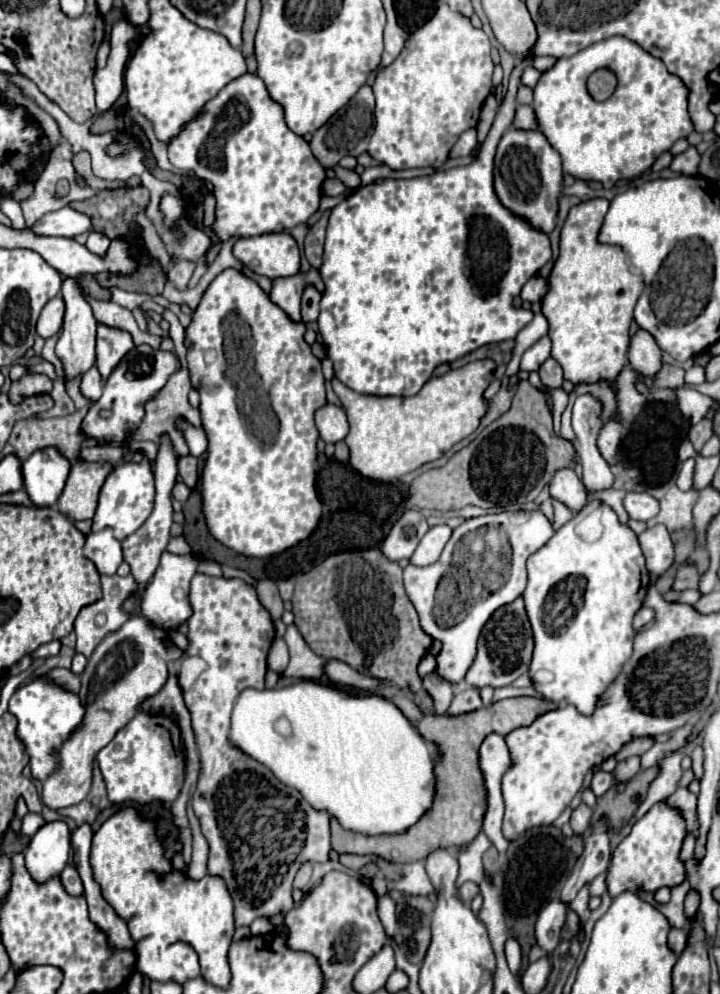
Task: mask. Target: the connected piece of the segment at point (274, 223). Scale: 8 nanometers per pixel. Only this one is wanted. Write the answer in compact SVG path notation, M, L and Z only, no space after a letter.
M250 73L228 83L206 105L202 117L168 143L168 157L174 167L192 171L214 187L218 243L206 254L208 265L230 237L278 233L306 223L318 211L320 189L326 179L304 137L288 129L280 103L268 95L264 81Z

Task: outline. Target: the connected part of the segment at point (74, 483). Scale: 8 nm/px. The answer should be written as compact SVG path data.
M76 461L70 469L66 487L58 499L58 509L72 521L92 519L96 501L104 479L110 473L108 463L82 463Z

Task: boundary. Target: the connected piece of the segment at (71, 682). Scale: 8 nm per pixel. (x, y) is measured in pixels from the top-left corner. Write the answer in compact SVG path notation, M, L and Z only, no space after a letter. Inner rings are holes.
M52 669L48 675L54 681L58 681L58 685L64 685L70 691L78 691L80 689L80 675L72 673L72 669Z

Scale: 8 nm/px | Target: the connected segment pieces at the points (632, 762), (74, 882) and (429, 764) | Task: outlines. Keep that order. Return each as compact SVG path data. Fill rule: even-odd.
M628 757L616 765L616 779L630 779L640 771L640 757Z
M66 865L66 867L64 867L64 871L60 873L60 881L62 881L64 889L66 889L70 895L82 895L82 893L84 893L82 879L80 879L76 867L72 867L72 865Z
M298 681L298 683L282 687L282 689L262 689L262 691L244 689L240 693L238 703L234 707L234 713L232 713L230 743L234 747L238 747L240 751L244 751L248 757L264 763L276 775L276 779L280 779L284 785L298 789L314 809L326 811L344 829L356 831L356 833L362 833L362 835L400 835L400 833L408 831L408 827L412 827L412 823L418 823L426 815L426 811L432 807L432 801L434 801L434 793L436 793L434 765L436 763L430 755L428 741L416 731L416 725L410 719L406 719L404 713L392 701L388 701L380 695L356 697L356 695L350 695L348 691L342 691L342 689L332 687L332 685L322 685L318 681Z

